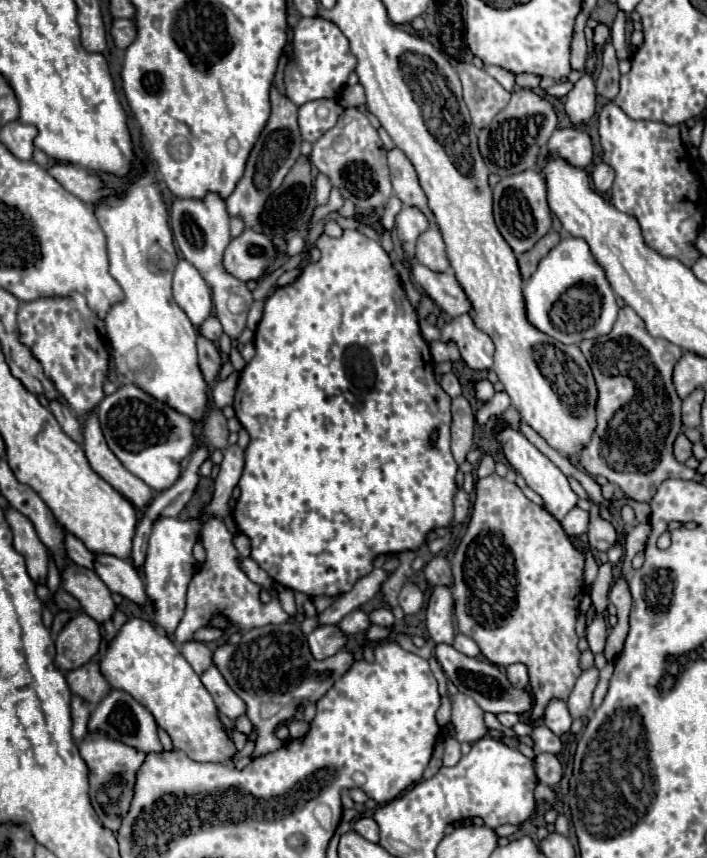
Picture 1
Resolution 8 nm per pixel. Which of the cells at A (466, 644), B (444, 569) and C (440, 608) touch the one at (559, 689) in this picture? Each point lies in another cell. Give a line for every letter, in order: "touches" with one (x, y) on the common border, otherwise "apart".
A: touches (471, 638)
B: touches (451, 572)
C: touches (452, 609)

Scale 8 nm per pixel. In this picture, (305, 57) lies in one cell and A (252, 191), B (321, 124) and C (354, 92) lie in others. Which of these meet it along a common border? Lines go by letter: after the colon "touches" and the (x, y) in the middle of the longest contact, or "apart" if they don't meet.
A: touches (291, 101)
B: touches (317, 99)
C: touches (341, 92)

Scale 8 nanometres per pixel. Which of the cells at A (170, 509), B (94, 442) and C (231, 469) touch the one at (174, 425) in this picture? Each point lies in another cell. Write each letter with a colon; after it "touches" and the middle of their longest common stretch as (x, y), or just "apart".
A: touches (172, 484)
B: touches (119, 459)
C: apart

